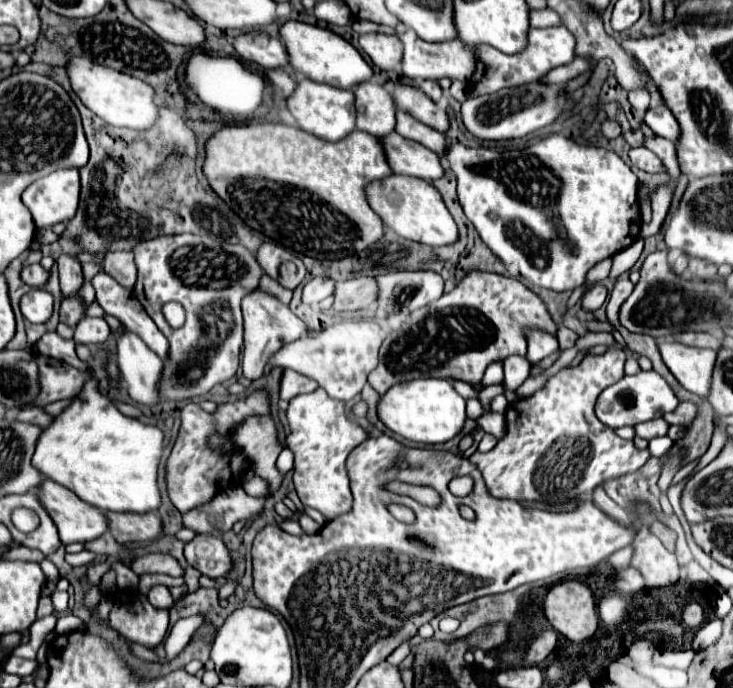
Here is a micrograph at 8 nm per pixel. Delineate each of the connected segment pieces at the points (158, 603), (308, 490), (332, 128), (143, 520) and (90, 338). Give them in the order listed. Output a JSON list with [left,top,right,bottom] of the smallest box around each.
[[148,585,174,611],[286,387,366,519],[286,79,356,141],[104,513,162,543],[74,317,110,347]]

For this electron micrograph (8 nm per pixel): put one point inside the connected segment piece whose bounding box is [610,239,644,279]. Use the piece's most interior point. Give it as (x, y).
(624, 261)

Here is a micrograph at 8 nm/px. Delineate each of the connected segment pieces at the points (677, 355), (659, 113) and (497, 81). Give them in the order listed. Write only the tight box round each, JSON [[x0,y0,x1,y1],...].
[[658,339,716,397],[644,105,678,141],[468,27,574,97]]

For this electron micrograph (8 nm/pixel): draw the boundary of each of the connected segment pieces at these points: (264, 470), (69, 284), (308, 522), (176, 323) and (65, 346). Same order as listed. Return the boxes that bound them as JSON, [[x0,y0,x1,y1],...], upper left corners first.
[[232,417,282,493],[56,255,84,299],[298,513,320,535],[162,303,186,329],[36,333,92,371]]

